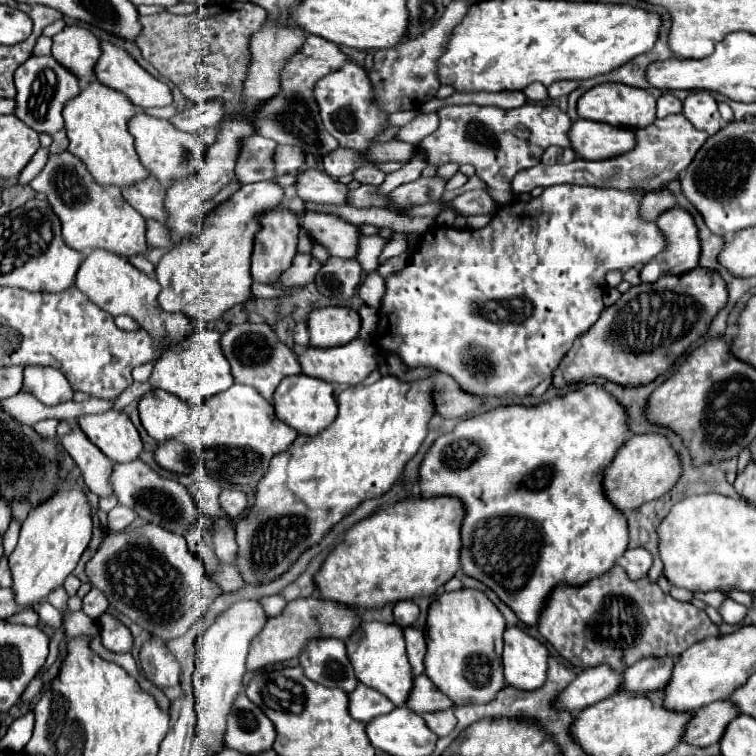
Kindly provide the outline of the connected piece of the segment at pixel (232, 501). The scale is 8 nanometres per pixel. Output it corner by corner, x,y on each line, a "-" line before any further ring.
225,489
219,495
219,505
221,509
227,513
229,519
237,519
239,515
243,515
243,511
247,509
247,495
241,491
231,491

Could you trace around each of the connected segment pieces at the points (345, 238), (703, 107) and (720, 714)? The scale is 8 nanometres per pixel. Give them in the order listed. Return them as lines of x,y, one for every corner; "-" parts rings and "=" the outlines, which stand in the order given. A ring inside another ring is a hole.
307,211
301,217
301,227
313,239
313,243
323,245
329,255
345,257
345,259
355,257
359,229
347,223
345,219
335,217
335,215
=
705,91
693,93
683,101
683,115
697,129
704,130
709,135
715,135
723,127
723,121
721,121
721,115
717,111
715,99
=
731,701
711,703
707,707
701,707
687,721
681,741
689,743
689,745
695,745
695,747
715,745
721,739
727,723
737,713
739,713
739,709
735,709
735,705
731,705

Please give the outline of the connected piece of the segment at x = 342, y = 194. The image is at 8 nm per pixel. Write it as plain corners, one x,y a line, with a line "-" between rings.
299,169
291,171
295,177
295,187
301,199
315,201
315,203
335,203
345,205
347,185
339,183
335,177
327,175
319,169

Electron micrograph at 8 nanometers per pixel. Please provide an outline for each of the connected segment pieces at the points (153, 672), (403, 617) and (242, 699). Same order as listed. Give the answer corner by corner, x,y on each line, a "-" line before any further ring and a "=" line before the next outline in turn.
149,639
143,645
141,667
145,677
157,687
173,687
179,683
179,663
165,649
163,639
=
405,599
405,601
399,601
393,605
393,615
395,615
395,623
399,627
409,627
417,621
419,617
419,607
415,601
411,599
=
239,695
227,717
227,747
245,755
259,755
273,747
275,737
271,719
245,695

